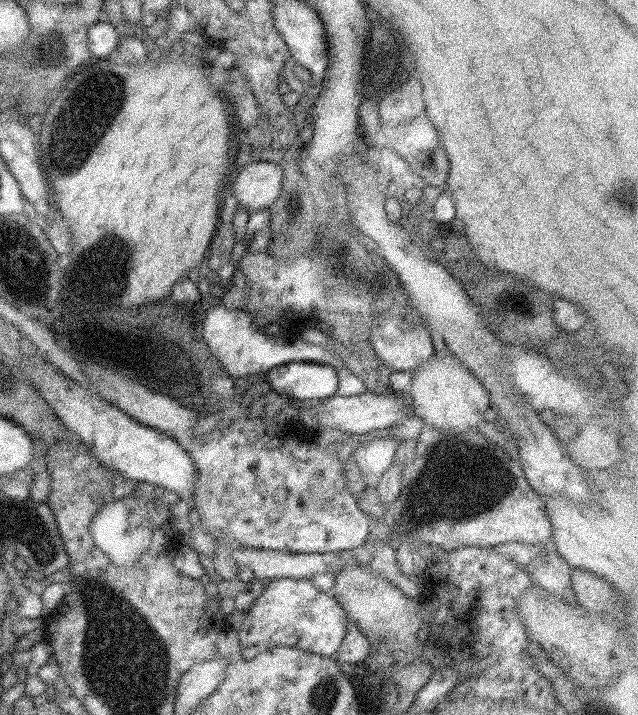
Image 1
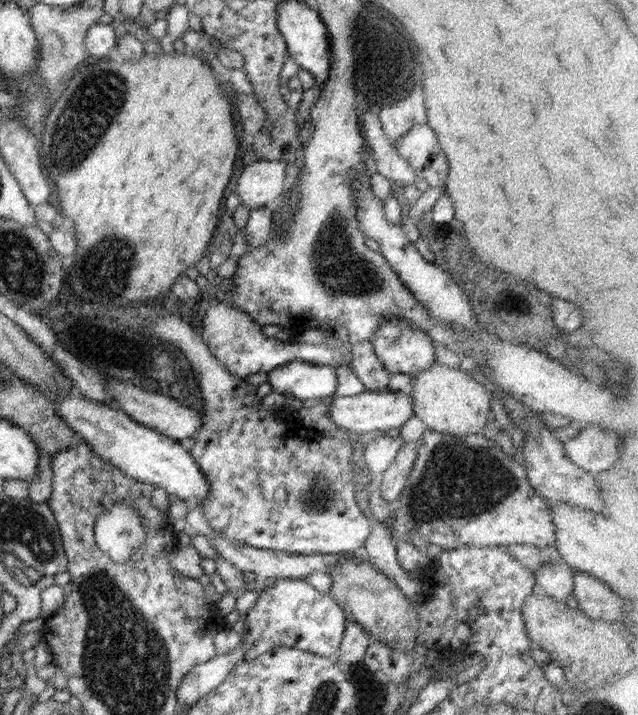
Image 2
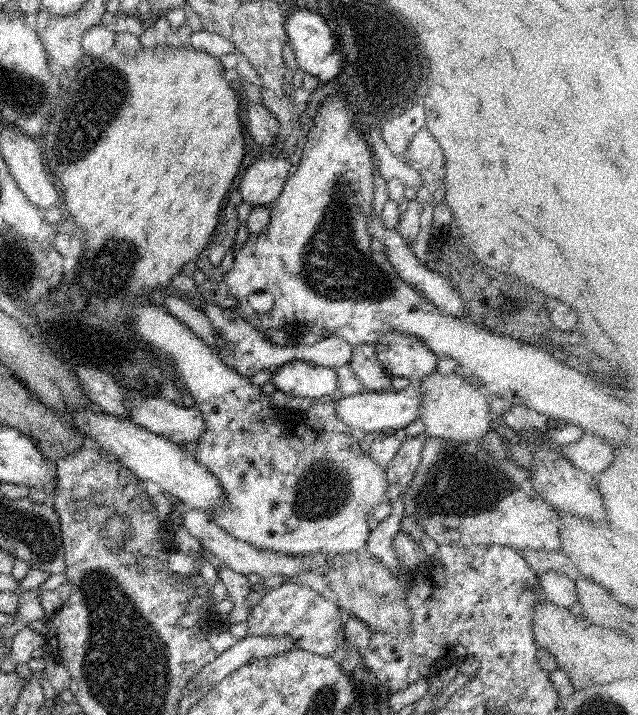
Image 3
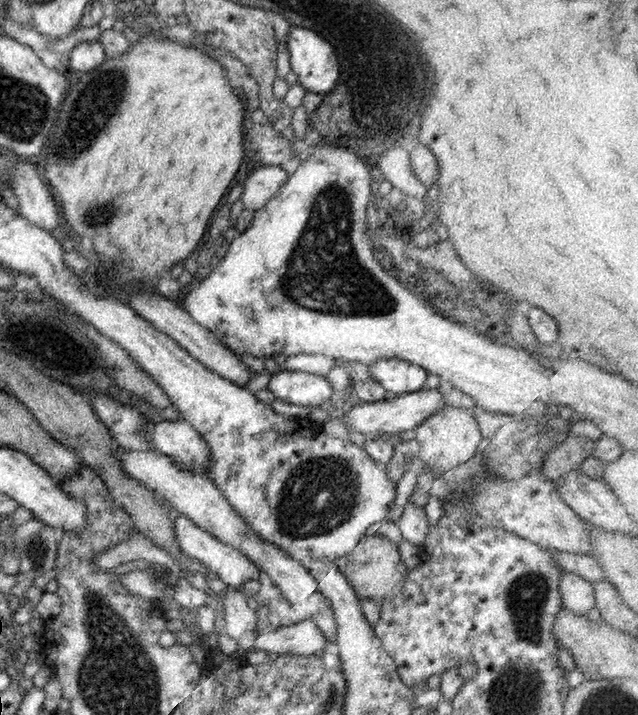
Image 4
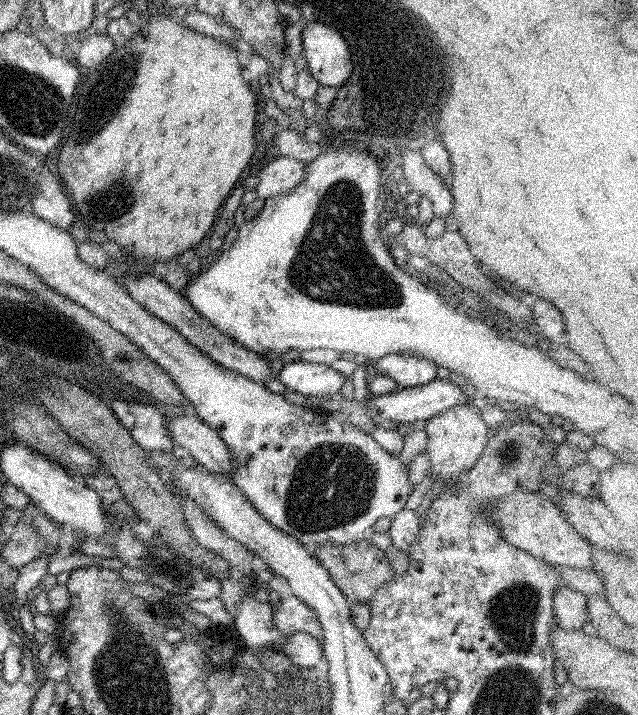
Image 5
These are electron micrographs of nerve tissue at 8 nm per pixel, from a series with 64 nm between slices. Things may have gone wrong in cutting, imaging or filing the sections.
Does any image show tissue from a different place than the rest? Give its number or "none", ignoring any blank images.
none

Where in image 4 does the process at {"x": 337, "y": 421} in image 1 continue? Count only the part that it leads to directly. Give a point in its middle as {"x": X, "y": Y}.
{"x": 375, "y": 420}

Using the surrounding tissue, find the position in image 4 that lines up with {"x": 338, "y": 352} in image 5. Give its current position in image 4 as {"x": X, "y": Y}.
{"x": 329, "y": 361}

